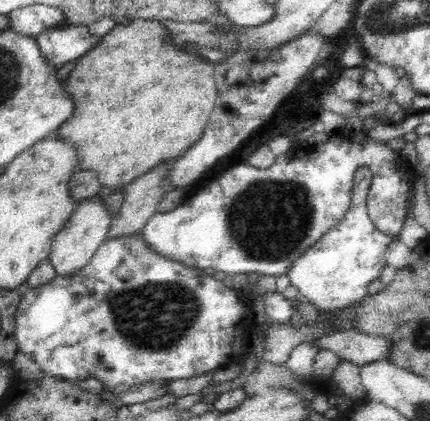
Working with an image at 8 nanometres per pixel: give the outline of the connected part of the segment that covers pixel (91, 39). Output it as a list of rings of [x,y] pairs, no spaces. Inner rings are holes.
[[[65,24],[44,29],[36,35],[43,58],[59,69],[68,61],[85,55],[102,37],[89,33],[87,25]]]

